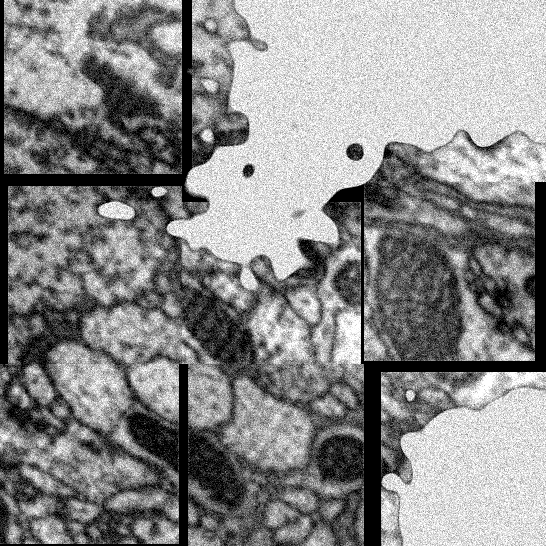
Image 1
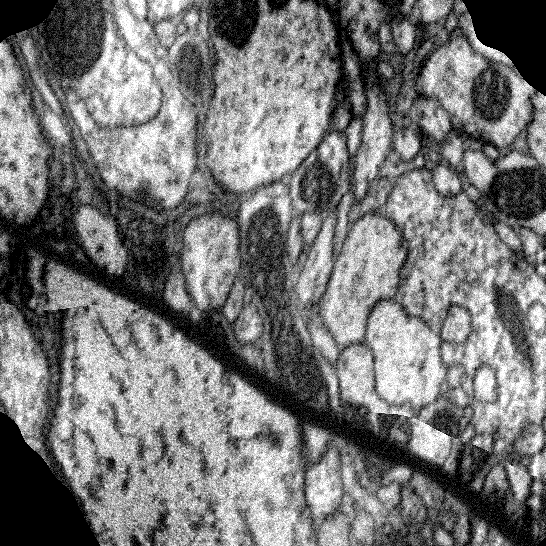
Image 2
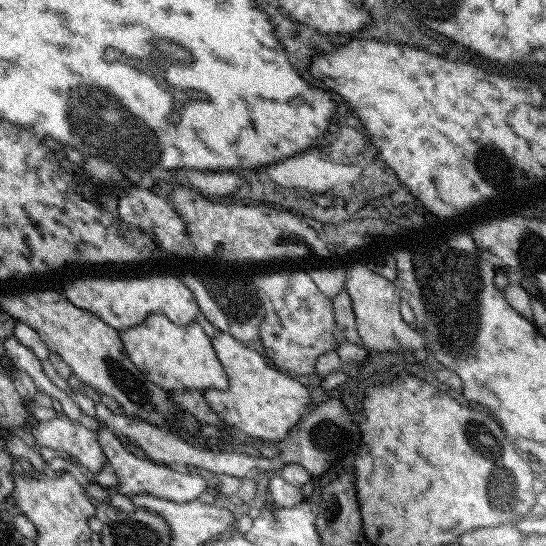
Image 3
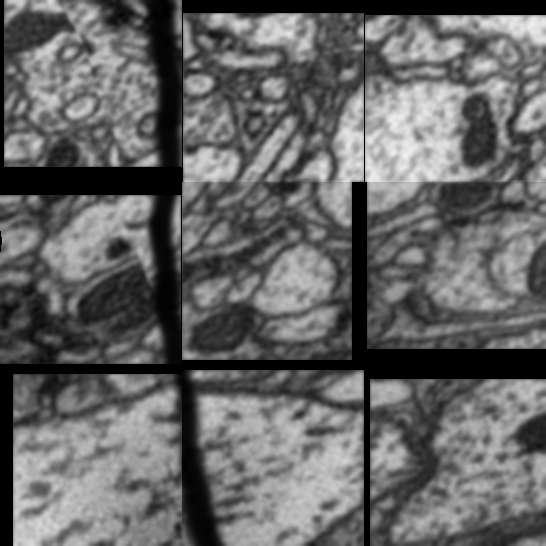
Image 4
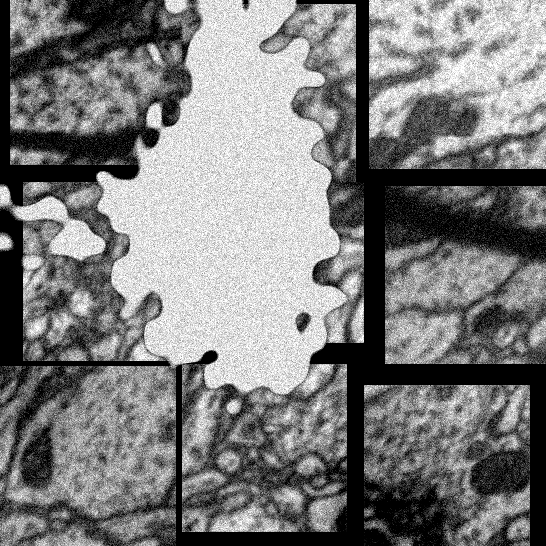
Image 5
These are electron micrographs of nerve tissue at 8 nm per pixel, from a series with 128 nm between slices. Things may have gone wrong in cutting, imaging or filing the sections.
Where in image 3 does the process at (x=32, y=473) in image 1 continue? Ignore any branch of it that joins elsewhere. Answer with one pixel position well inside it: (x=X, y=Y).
(x=109, y=479)

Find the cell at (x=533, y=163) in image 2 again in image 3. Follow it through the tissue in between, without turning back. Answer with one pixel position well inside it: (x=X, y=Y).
(x=140, y=544)

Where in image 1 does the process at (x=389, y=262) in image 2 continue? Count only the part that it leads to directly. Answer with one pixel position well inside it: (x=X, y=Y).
(x=272, y=434)

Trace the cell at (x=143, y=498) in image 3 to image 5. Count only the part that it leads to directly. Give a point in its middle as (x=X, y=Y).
(x=288, y=497)

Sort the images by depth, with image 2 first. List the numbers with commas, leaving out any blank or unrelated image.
2, 4, 5, 3, 1

